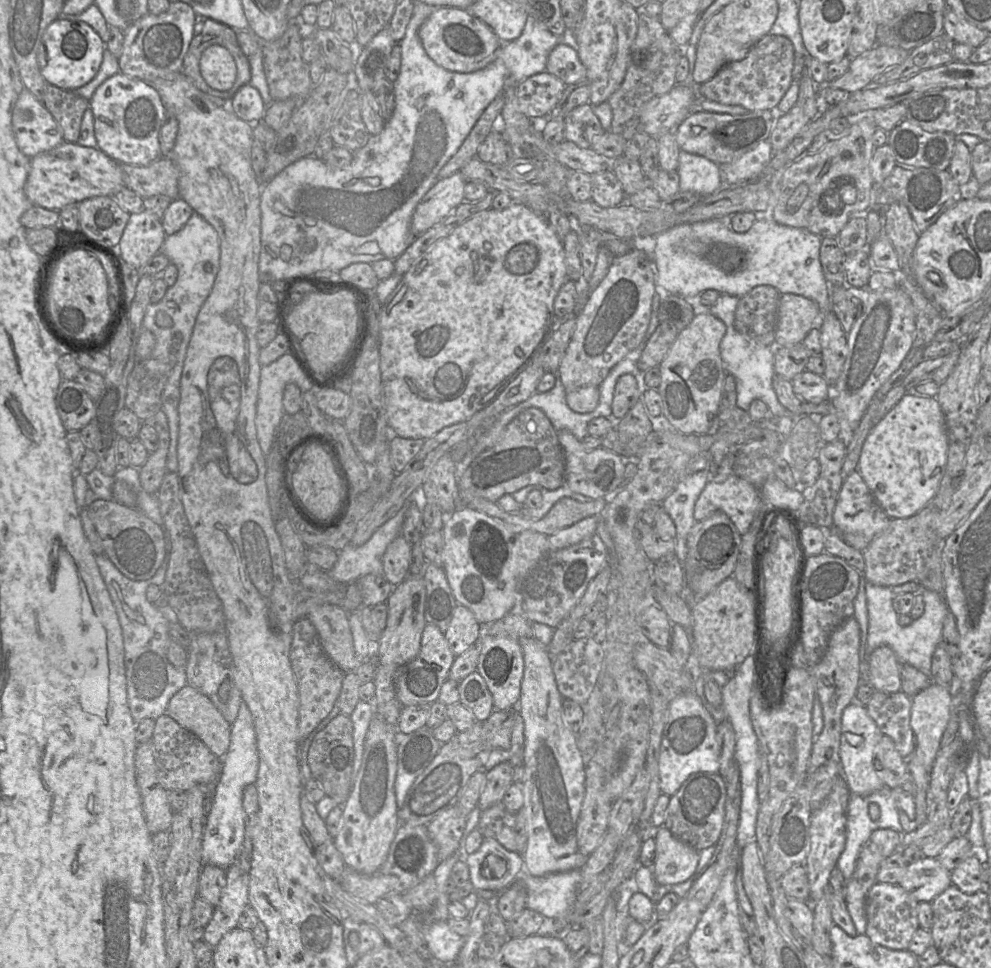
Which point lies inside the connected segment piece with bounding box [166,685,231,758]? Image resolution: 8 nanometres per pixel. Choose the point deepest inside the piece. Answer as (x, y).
(193, 710)

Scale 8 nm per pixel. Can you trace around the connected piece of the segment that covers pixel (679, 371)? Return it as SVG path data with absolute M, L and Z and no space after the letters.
M699 309L691 323L678 333L659 365L661 382L657 390L662 398L662 415L683 434L703 435L717 426L727 374L720 355L720 343L726 329L725 323L708 309Z

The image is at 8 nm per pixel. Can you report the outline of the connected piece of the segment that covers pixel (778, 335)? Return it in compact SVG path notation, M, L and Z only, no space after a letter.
M780 295L775 332L775 347L803 343L809 331L818 325L823 313L818 305L804 296Z

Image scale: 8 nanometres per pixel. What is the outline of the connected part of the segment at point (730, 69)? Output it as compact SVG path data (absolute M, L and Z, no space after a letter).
M768 33L744 59L726 64L713 78L699 85L699 93L708 100L740 105L749 111L776 109L793 81L794 58L794 46L787 37Z

